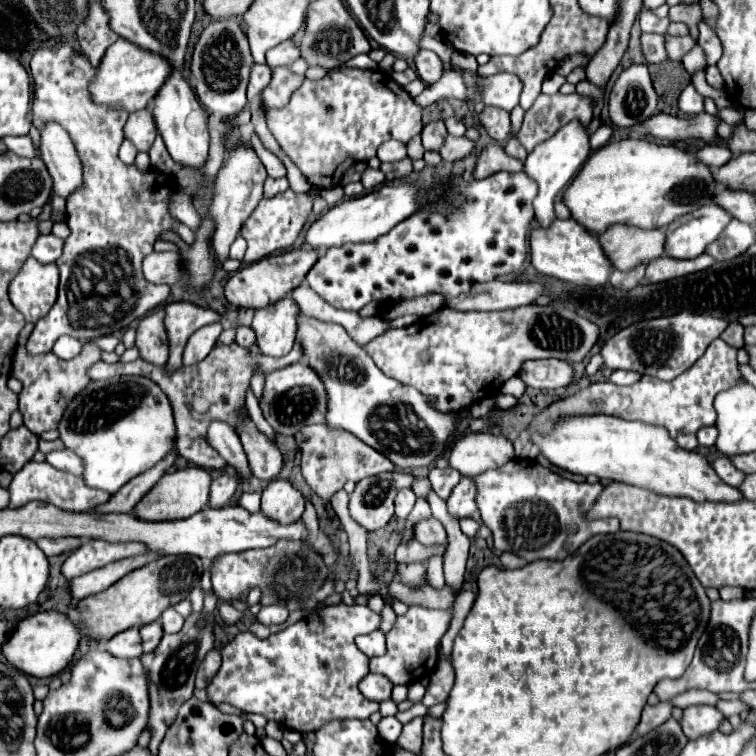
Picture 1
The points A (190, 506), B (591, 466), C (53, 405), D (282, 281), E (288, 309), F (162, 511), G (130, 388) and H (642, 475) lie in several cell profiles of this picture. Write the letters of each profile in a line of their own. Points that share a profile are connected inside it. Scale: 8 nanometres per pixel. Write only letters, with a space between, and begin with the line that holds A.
A F
B H
C
D
E
G

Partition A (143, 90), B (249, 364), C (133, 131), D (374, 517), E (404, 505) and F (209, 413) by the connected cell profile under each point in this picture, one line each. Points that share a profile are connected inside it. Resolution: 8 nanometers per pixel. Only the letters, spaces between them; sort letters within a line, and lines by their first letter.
A
B F
C
D
E

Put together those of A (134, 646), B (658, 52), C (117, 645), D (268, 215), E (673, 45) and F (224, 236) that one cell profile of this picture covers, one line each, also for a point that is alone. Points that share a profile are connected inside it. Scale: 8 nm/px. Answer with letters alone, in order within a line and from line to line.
A C
B
D
E
F

